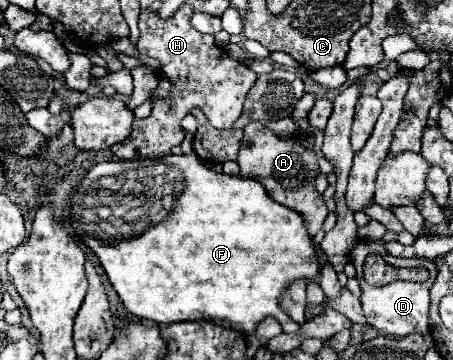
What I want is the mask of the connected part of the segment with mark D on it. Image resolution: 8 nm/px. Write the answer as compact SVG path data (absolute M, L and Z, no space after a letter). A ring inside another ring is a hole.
M387 231L381 239L377 241L361 241L357 243L353 249L351 249L351 261L357 269L357 281L361 283L361 303L363 303L363 311L365 311L365 317L369 321L371 327L379 329L379 333L383 335L399 335L399 337L405 337L405 335L413 335L413 333L421 333L421 335L427 335L429 333L429 291L435 283L435 277L437 277L437 265L435 261L431 259L423 259L423 257L411 257L411 259L403 259L403 257L391 257L387 251L385 251L385 243L387 241L393 241L397 239L397 233L393 231ZM367 255L381 255L385 259L385 263L393 265L393 267L427 267L429 269L429 279L425 283L413 283L413 281L393 281L385 287L373 287L369 285L365 279L363 279L363 261Z

